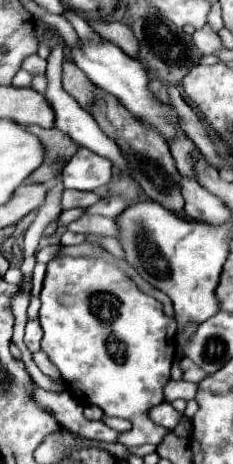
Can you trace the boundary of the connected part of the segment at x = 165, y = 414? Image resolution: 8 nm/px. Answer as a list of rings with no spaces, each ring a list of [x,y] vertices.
[[[163,402],[163,404],[155,406],[155,408],[149,412],[149,418],[151,418],[155,424],[173,430],[173,428],[183,420],[183,414],[179,414],[169,402]]]

